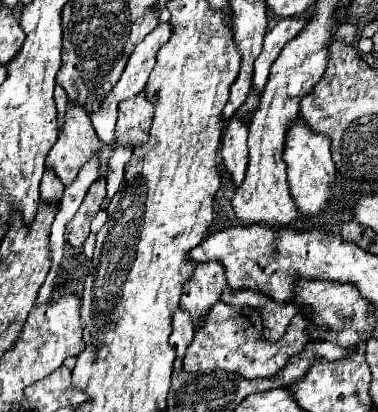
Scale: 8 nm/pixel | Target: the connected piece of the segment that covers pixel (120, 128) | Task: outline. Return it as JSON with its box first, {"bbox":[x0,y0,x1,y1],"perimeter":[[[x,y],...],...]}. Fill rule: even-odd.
{"bbox":[113,94,153,148],"perimeter":[[[139,94],[131,100],[123,100],[119,104],[119,118],[115,126],[113,142],[123,144],[125,148],[139,148],[149,138],[153,118],[153,104],[145,94]]]}

